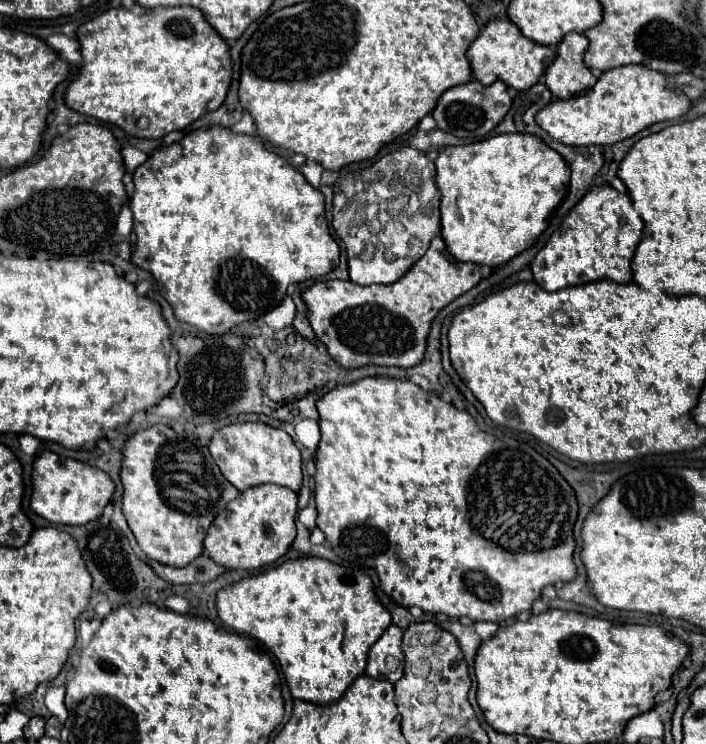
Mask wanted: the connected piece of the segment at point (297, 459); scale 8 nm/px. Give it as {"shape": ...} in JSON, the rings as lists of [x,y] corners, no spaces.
{"shape":[[[232,423],[218,429],[210,443],[208,451],[214,457],[216,465],[220,467],[222,475],[238,489],[244,491],[254,485],[262,483],[276,483],[298,491],[302,487],[302,457],[298,447],[294,445],[292,437],[282,431],[274,429],[266,423]]]}

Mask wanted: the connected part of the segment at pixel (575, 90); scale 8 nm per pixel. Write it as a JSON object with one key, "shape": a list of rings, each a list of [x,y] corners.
{"shape":[[[568,33],[556,45],[556,59],[550,67],[546,67],[546,87],[558,99],[570,99],[594,87],[596,77],[584,65],[582,55],[588,47],[588,39],[580,33]]]}

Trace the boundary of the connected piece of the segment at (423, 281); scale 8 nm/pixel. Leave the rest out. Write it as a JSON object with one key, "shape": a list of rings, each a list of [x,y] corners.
{"shape":[[[434,237],[430,243],[430,249],[422,255],[420,261],[416,261],[408,273],[400,277],[396,283],[388,285],[356,285],[352,281],[318,281],[312,287],[308,287],[302,293],[302,301],[308,309],[308,321],[316,333],[316,339],[320,339],[330,357],[340,363],[346,369],[356,369],[364,365],[384,365],[384,367],[414,367],[424,359],[426,351],[426,337],[430,331],[432,319],[438,315],[438,311],[472,289],[482,277],[478,271],[478,265],[474,263],[460,263],[450,261],[444,253],[446,245],[440,237]]]}

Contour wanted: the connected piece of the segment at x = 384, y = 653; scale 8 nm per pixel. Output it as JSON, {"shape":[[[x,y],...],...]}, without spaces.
{"shape":[[[390,625],[368,651],[366,673],[374,679],[386,679],[390,683],[396,683],[398,677],[402,677],[404,669],[404,653],[400,649],[400,643],[402,629],[398,625]]]}

